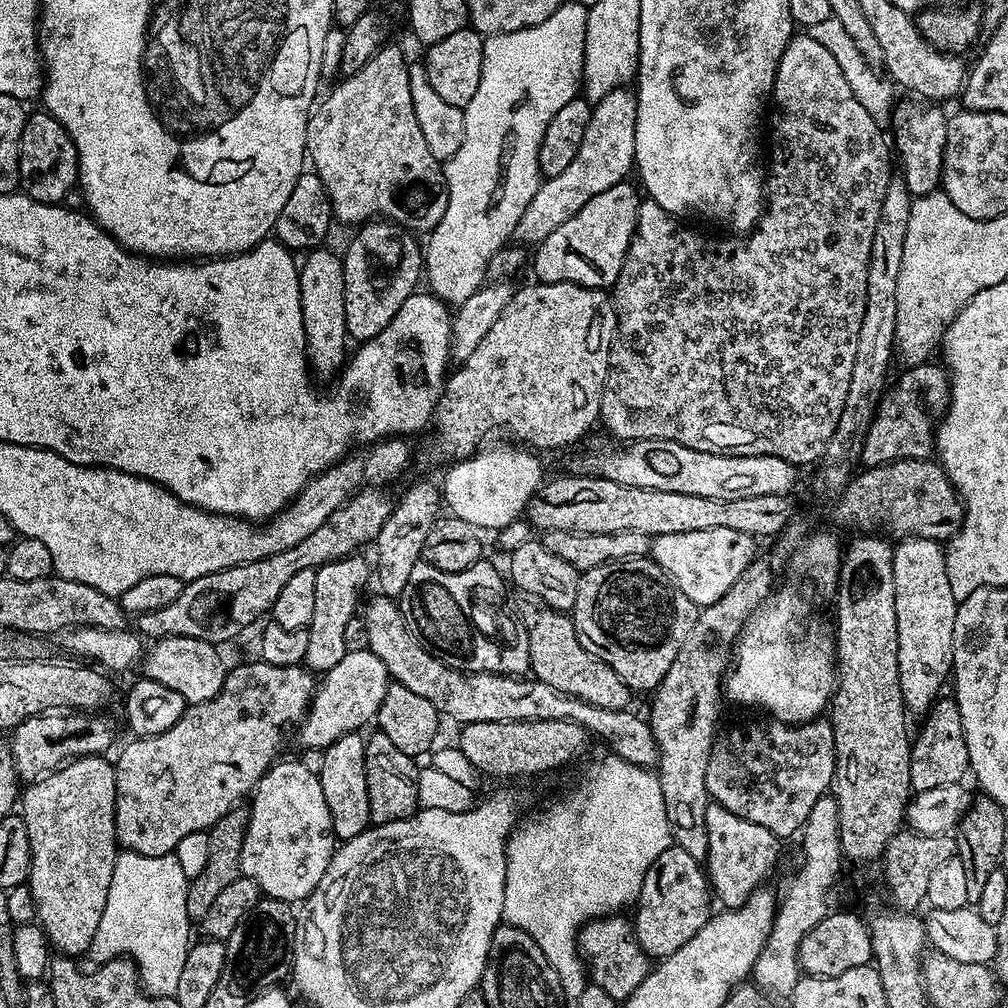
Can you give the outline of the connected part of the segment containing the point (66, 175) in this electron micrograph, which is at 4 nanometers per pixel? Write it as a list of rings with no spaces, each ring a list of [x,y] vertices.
[[[46,110],[29,111],[22,126],[20,143],[20,186],[19,191],[27,199],[43,204],[60,204],[71,188],[75,189],[80,175],[80,163],[70,134]]]

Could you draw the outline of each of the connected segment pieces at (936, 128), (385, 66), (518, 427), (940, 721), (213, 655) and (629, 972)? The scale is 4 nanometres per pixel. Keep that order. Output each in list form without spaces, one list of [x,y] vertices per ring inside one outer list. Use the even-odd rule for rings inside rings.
[[[897,103],[894,108],[894,124],[895,128],[897,127],[894,148],[898,153],[899,167],[900,164],[904,167],[902,175],[908,192],[913,198],[925,196],[941,187],[944,178],[944,151],[948,125],[948,116],[940,109],[943,107],[920,104]],[[898,151],[900,151],[900,156]]]
[[[379,48],[362,70],[343,77],[339,81],[341,84],[324,101],[321,99],[309,115],[306,156],[316,176],[322,178],[322,186],[326,186],[326,194],[339,223],[341,220],[344,224],[359,226],[383,218],[413,234],[427,234],[434,231],[438,222],[442,222],[442,214],[446,214],[448,187],[444,170],[441,161],[430,154],[422,126],[418,126],[414,102],[410,98],[408,65],[402,49]]]
[[[554,282],[553,284],[531,283],[526,285],[525,288],[517,287],[513,291],[512,301],[508,303],[506,310],[502,310],[502,314],[498,314],[498,322],[494,322],[494,326],[490,326],[490,330],[486,330],[486,338],[482,338],[478,350],[474,350],[474,354],[470,354],[470,358],[463,360],[457,367],[460,368],[457,372],[455,369],[445,379],[444,392],[436,404],[434,423],[430,428],[432,437],[429,438],[428,445],[424,448],[424,456],[430,463],[445,463],[444,465],[447,465],[449,462],[467,460],[487,441],[484,439],[495,428],[505,428],[513,436],[509,436],[513,441],[519,442],[532,450],[541,450],[540,448],[564,448],[567,444],[576,444],[592,427],[597,427],[600,418],[600,399],[604,389],[604,379],[608,377],[608,355],[612,349],[612,338],[616,335],[616,310],[613,301],[607,291],[599,288],[584,288],[580,284],[563,284],[562,282]]]
[[[937,699],[923,717],[924,725],[912,740],[912,761],[910,762],[910,782],[913,793],[931,790],[938,786],[959,784],[969,771],[966,734],[962,730],[962,714],[955,699]]]
[[[162,636],[153,644],[156,645],[143,653],[143,679],[157,680],[162,682],[162,686],[170,686],[170,690],[178,690],[178,694],[182,694],[189,705],[201,704],[219,696],[224,685],[226,664],[220,661],[221,649],[217,645],[202,638],[185,636]]]
[[[624,914],[601,916],[589,920],[580,930],[578,937],[580,955],[584,957],[587,975],[591,983],[602,986],[610,998],[618,1002],[627,1000],[638,986],[648,977],[650,971],[650,957],[642,950],[636,941],[636,929],[633,921],[624,917]]]

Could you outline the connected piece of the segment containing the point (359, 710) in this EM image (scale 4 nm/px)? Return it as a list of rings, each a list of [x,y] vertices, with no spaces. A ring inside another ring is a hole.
[[[365,650],[348,652],[321,680],[324,681],[315,685],[312,703],[298,728],[305,749],[323,750],[348,732],[363,729],[363,724],[371,725],[382,706],[382,698],[386,698],[390,675],[382,660]]]

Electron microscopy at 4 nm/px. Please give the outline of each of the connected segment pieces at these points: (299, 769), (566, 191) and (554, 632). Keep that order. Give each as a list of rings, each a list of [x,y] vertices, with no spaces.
[[[299,759],[282,760],[273,763],[251,793],[248,828],[241,846],[240,875],[258,882],[265,897],[303,902],[318,882],[322,882],[322,874],[330,866],[338,841],[332,833],[330,806],[326,806],[319,775],[306,770]]]
[[[625,86],[605,92],[597,100],[600,101],[592,104],[590,123],[587,124],[586,134],[582,137],[582,146],[578,146],[578,154],[574,154],[574,162],[570,162],[570,166],[566,166],[562,174],[547,177],[534,194],[534,198],[530,198],[530,206],[526,206],[515,226],[513,239],[517,243],[539,245],[562,226],[566,218],[578,214],[578,210],[582,210],[582,206],[586,206],[590,198],[629,179],[628,171],[631,173],[636,163],[636,93],[631,87]]]
[[[520,598],[520,601],[515,601],[514,612],[528,635],[530,672],[535,679],[546,682],[546,686],[554,686],[554,690],[562,690],[582,702],[602,706],[602,710],[622,712],[631,705],[628,703],[631,702],[632,696],[634,696],[633,689],[629,688],[628,684],[615,670],[610,666],[606,666],[606,662],[594,658],[594,654],[590,654],[582,646],[582,642],[578,642],[578,634],[574,630],[574,622],[568,612],[557,612],[555,608],[551,608],[546,602],[535,598]]]

